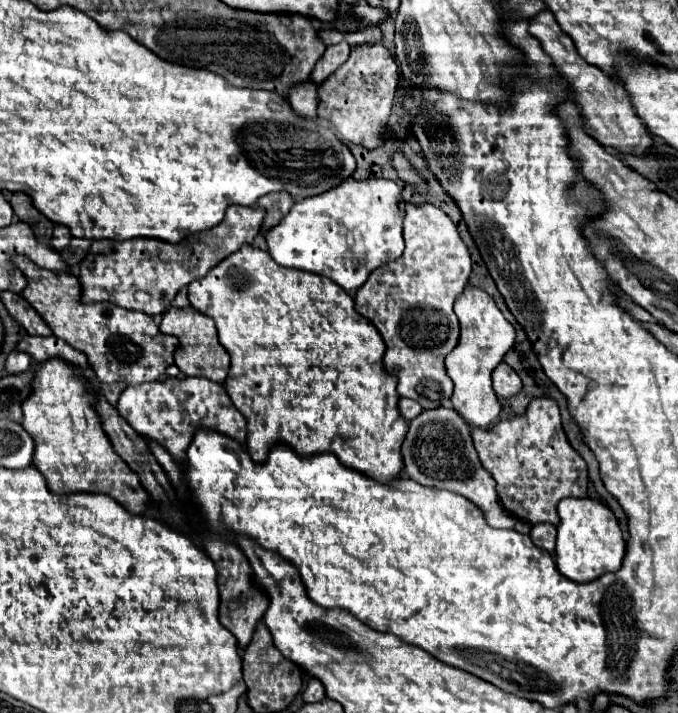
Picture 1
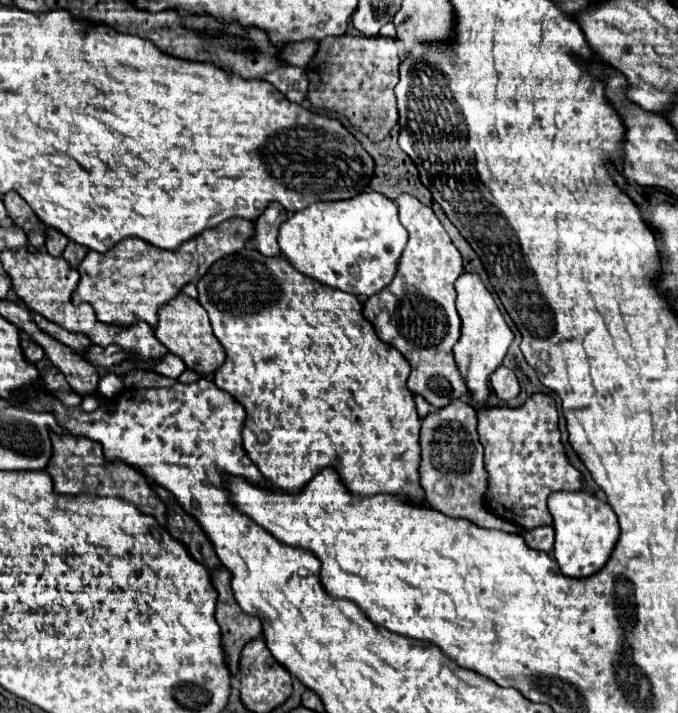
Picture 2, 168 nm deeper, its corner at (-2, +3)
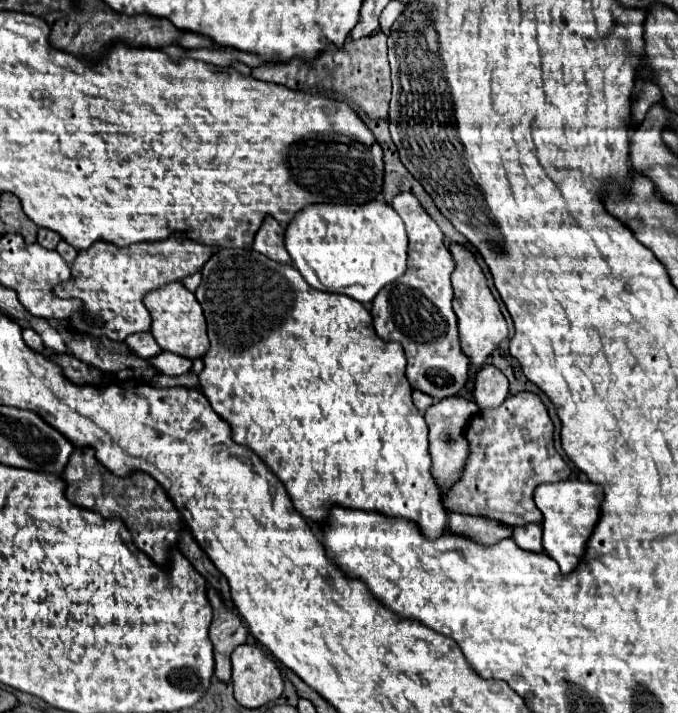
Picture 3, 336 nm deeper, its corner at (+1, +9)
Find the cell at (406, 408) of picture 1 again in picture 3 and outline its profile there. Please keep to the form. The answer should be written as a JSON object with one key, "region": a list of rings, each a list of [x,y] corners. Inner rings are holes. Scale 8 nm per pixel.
{"region":[[[414,391],[414,393],[412,393],[412,399],[414,399],[414,405],[416,405],[422,413],[434,403],[434,397],[430,397],[430,395],[422,393],[422,391]]]}

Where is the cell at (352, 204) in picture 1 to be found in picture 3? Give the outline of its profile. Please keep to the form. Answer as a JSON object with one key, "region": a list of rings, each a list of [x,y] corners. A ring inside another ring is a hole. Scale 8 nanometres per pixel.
{"region":[[[384,201],[364,205],[308,205],[288,223],[286,251],[310,287],[344,293],[370,303],[376,293],[406,271],[406,229],[400,215]]]}

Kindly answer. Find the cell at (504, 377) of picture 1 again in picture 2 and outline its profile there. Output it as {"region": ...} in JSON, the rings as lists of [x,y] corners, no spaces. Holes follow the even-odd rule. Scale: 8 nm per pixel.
{"region":[[[499,367],[491,379],[489,379],[489,385],[491,385],[491,391],[503,399],[503,401],[509,401],[513,397],[519,395],[519,383],[517,383],[517,377],[511,369],[507,367]]]}

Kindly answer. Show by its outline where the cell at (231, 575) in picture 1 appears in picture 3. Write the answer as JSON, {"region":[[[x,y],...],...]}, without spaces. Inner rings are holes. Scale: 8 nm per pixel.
{"region":[[[208,587],[208,599],[214,609],[214,619],[210,625],[210,641],[214,645],[214,659],[216,659],[214,675],[220,681],[228,683],[230,669],[232,669],[230,655],[238,645],[248,641],[250,629],[234,609],[224,605],[224,601],[222,601],[220,593],[216,593],[216,589]]]}

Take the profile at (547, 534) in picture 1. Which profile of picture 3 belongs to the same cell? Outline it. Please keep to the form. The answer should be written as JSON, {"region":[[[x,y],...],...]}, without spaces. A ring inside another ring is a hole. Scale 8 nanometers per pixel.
{"region":[[[528,523],[524,527],[516,527],[512,537],[514,537],[516,545],[520,545],[522,549],[534,551],[534,553],[544,553],[544,549],[542,549],[542,527],[538,523]]]}

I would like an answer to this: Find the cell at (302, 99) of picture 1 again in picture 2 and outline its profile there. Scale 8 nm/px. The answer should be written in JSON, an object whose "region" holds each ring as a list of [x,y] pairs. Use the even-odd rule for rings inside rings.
{"region":[[[277,67],[275,71],[267,73],[263,79],[275,85],[291,101],[303,103],[307,93],[307,75],[301,67]]]}

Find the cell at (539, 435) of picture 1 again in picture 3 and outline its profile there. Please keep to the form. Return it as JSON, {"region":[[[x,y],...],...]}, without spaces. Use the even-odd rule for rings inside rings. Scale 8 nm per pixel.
{"region":[[[530,391],[510,395],[500,407],[476,413],[466,437],[470,441],[470,457],[462,479],[444,493],[444,505],[450,511],[490,517],[510,527],[542,523],[542,513],[532,499],[534,489],[542,483],[566,481],[572,473],[554,449],[554,425],[542,399]]]}

